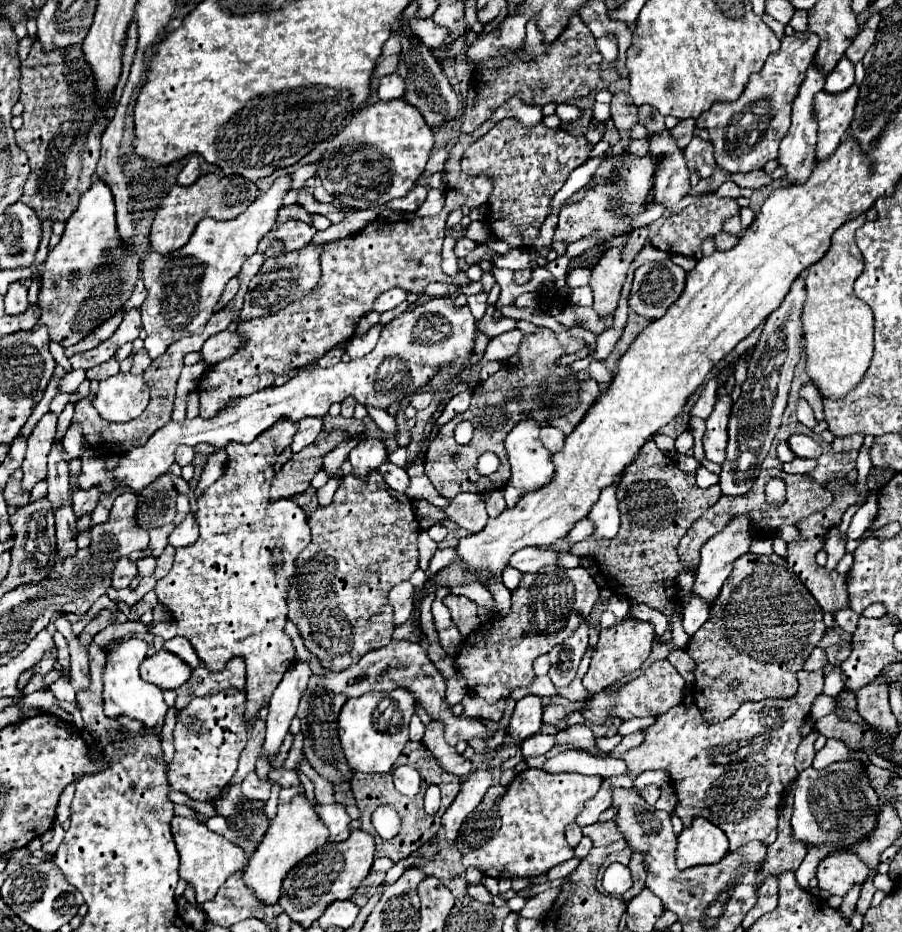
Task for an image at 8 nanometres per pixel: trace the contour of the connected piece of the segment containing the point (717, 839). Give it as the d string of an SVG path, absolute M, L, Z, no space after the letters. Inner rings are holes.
M697 817L677 837L675 859L679 869L689 869L695 865L719 863L727 851L729 851L727 835L711 821Z

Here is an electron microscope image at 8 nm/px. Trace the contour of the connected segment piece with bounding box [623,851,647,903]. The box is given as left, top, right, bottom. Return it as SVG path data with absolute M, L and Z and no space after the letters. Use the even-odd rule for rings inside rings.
M635 851L633 857L631 857L631 863L629 863L629 869L631 869L631 875L633 875L633 887L623 895L623 901L629 903L633 897L639 895L639 891L645 889L645 877L647 877L647 871L643 867L643 853Z

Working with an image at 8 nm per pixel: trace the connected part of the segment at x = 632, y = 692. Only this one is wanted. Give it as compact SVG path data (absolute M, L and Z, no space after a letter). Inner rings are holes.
M657 661L653 663L643 675L627 683L617 693L597 693L593 695L585 705L582 715L593 724L603 725L611 717L621 717L623 721L635 719L635 717L649 717L649 715L661 715L669 711L671 707L677 707L683 703L685 697L685 681L677 671L673 671L673 665L669 661Z

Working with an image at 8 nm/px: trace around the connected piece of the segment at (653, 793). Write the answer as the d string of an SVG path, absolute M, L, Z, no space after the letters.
M649 785L649 787L643 787L643 789L639 789L637 791L649 805L655 805L655 801L659 799L659 795L661 795L661 789L657 787L657 785Z

